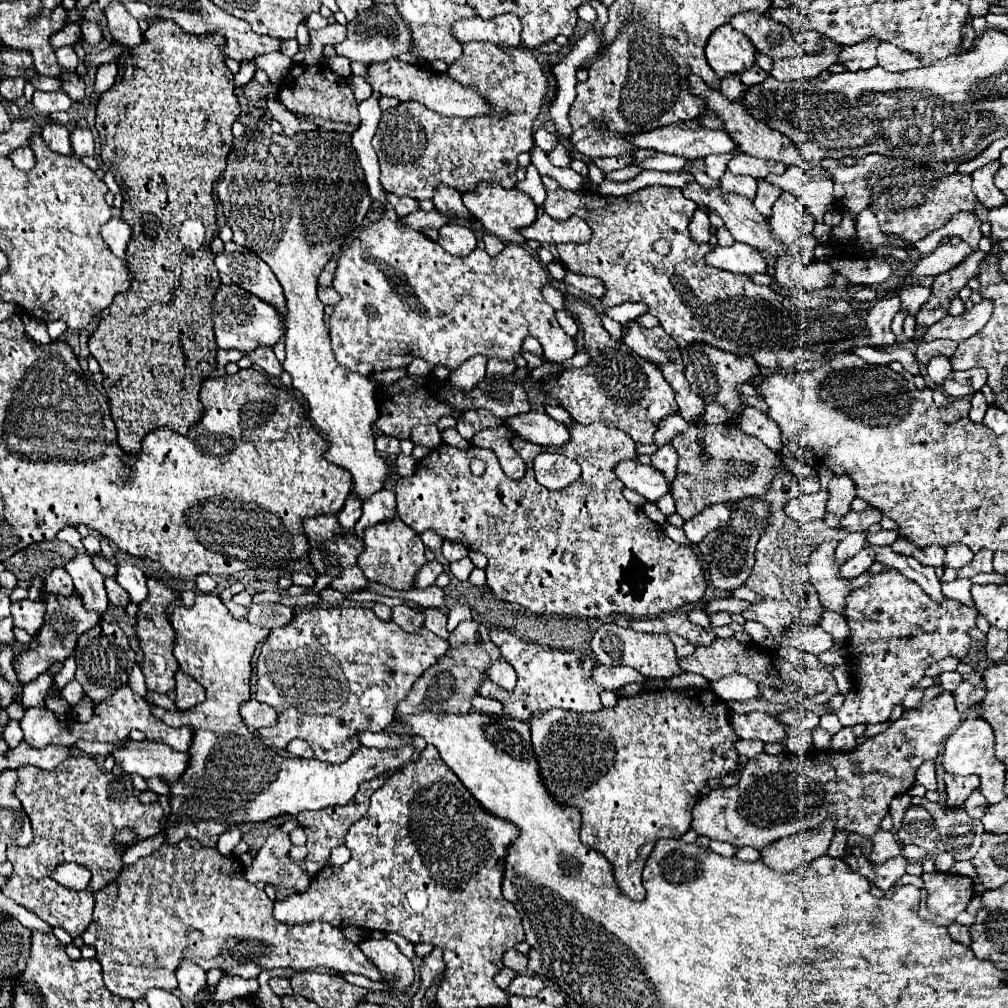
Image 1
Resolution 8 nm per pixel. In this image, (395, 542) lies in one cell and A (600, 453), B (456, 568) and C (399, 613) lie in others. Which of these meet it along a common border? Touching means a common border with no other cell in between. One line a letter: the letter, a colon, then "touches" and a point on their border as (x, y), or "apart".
A: touches (408, 525)
B: apart
C: apart

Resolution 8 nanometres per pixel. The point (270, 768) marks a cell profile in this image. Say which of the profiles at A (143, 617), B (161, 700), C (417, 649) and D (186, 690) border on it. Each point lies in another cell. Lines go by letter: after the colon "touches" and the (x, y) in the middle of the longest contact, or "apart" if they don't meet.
A: touches (175, 641)
B: touches (164, 708)
C: touches (336, 763)
D: touches (199, 684)

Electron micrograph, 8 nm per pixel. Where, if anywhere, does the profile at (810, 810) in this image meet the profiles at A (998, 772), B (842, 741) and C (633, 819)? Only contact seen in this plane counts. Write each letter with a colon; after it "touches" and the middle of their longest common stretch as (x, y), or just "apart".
A: touches (950, 735)
B: touches (843, 751)
C: touches (692, 812)

